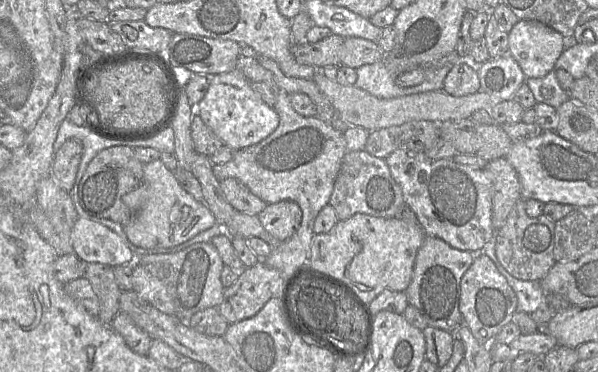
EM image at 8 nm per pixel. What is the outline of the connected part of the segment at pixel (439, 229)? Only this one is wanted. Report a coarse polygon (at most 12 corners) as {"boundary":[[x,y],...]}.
{"boundary":[[398,149],[385,158],[426,236],[482,253],[493,176]]}

